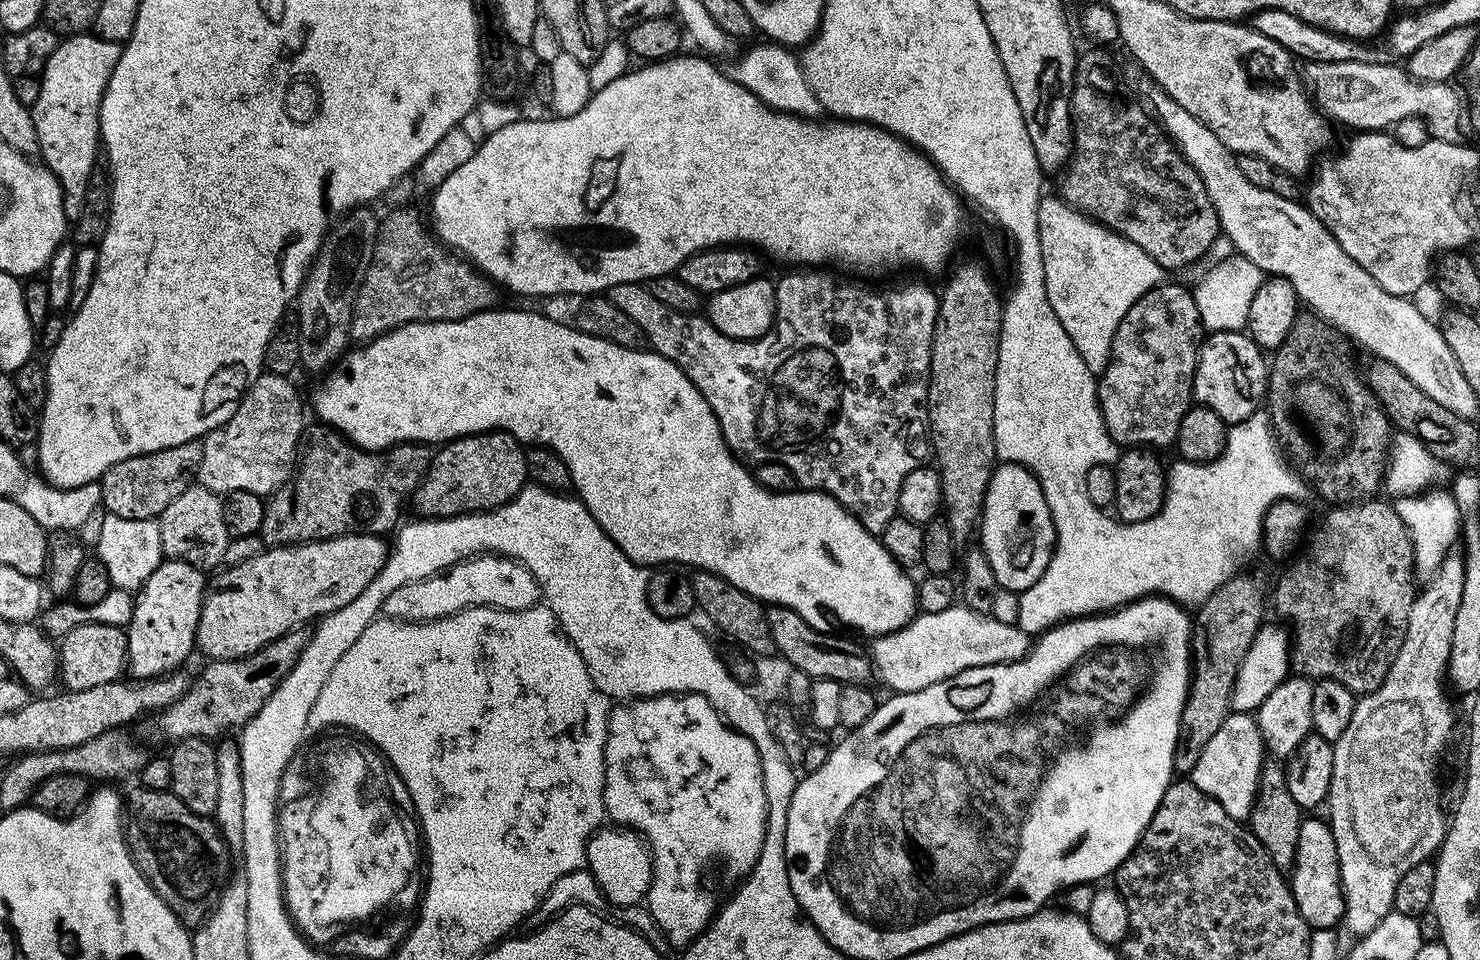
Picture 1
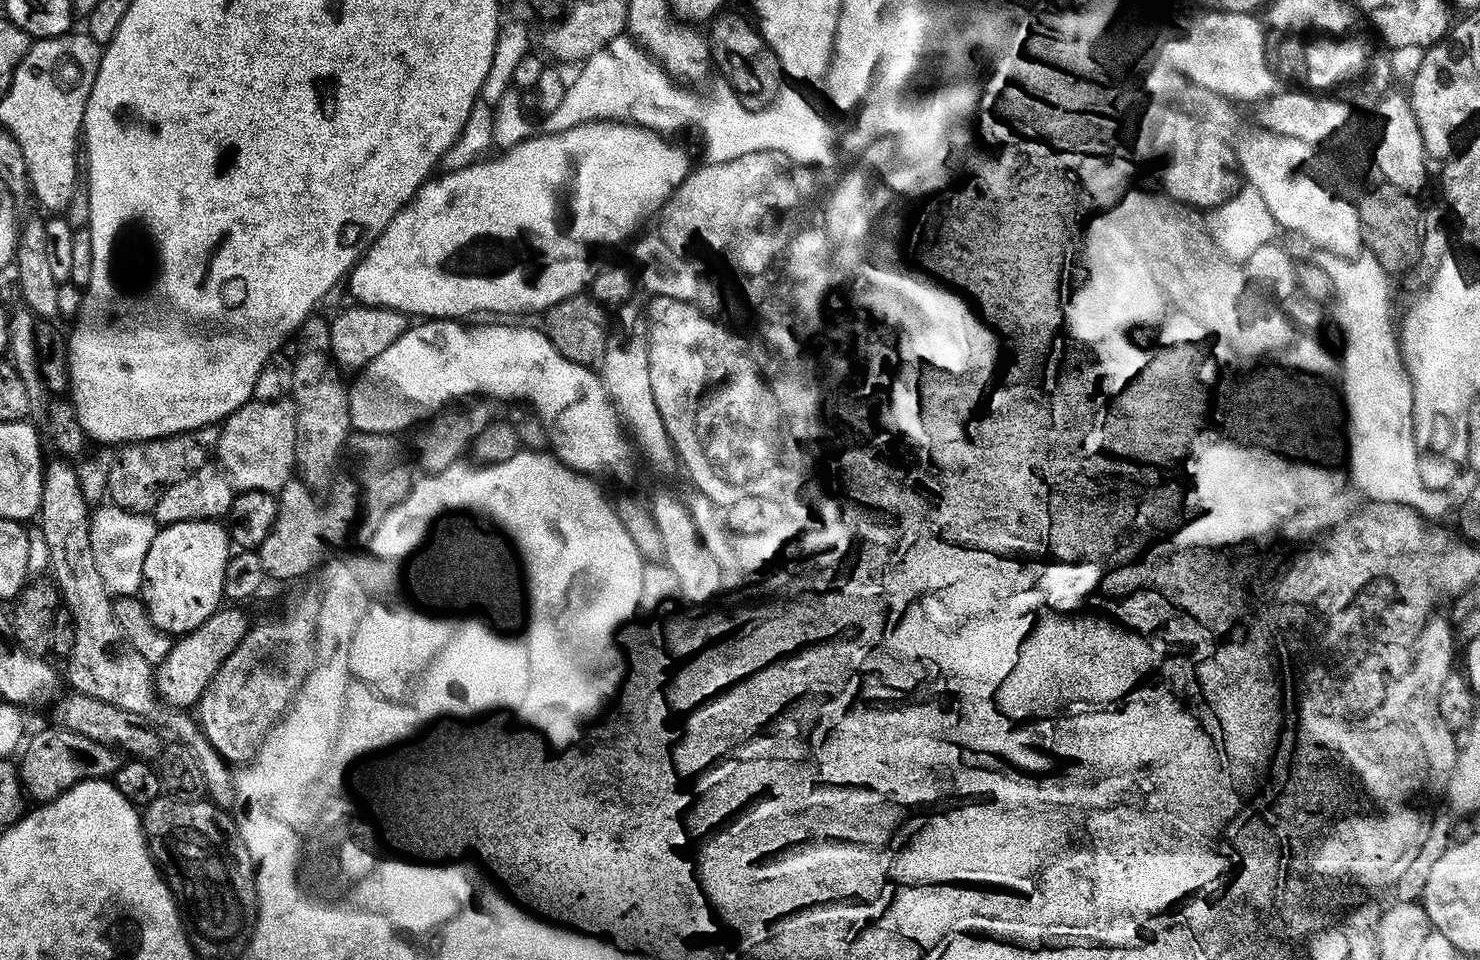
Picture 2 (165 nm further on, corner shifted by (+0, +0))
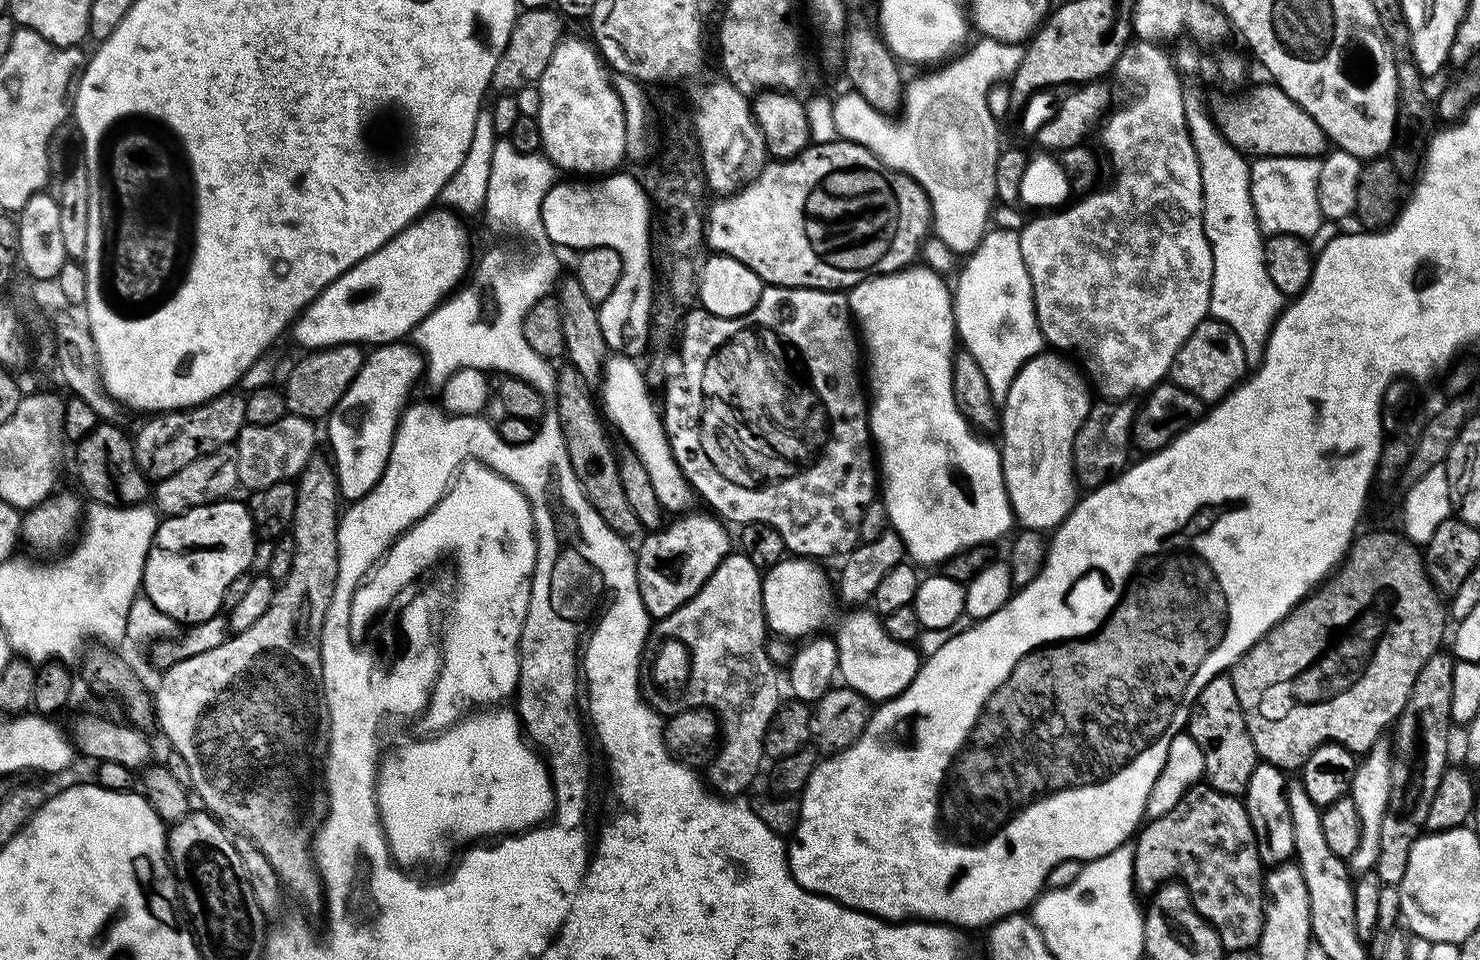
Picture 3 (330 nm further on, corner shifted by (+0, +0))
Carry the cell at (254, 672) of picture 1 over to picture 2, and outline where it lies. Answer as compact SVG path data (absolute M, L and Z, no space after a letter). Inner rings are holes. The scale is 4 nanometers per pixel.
M51 727L42 729L37 736L29 735L22 748L24 757L18 760L23 791L29 797L32 795L36 802L57 800L75 784L80 784L83 780L111 778L120 768L121 753L111 744L96 742L94 738L86 738L86 734L78 734L68 728Z

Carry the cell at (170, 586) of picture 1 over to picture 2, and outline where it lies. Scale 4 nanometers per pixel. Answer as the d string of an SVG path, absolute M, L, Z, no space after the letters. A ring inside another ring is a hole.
M183 520L165 524L146 553L142 599L158 630L173 638L193 632L221 607L222 578L230 555L228 529L220 520Z

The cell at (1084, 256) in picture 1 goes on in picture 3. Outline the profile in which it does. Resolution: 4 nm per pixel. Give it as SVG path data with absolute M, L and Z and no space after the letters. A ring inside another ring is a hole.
M1263 156L1251 161L1251 198L1263 233L1290 233L1303 240L1309 240L1316 234L1324 221L1317 196L1320 174L1319 157Z

